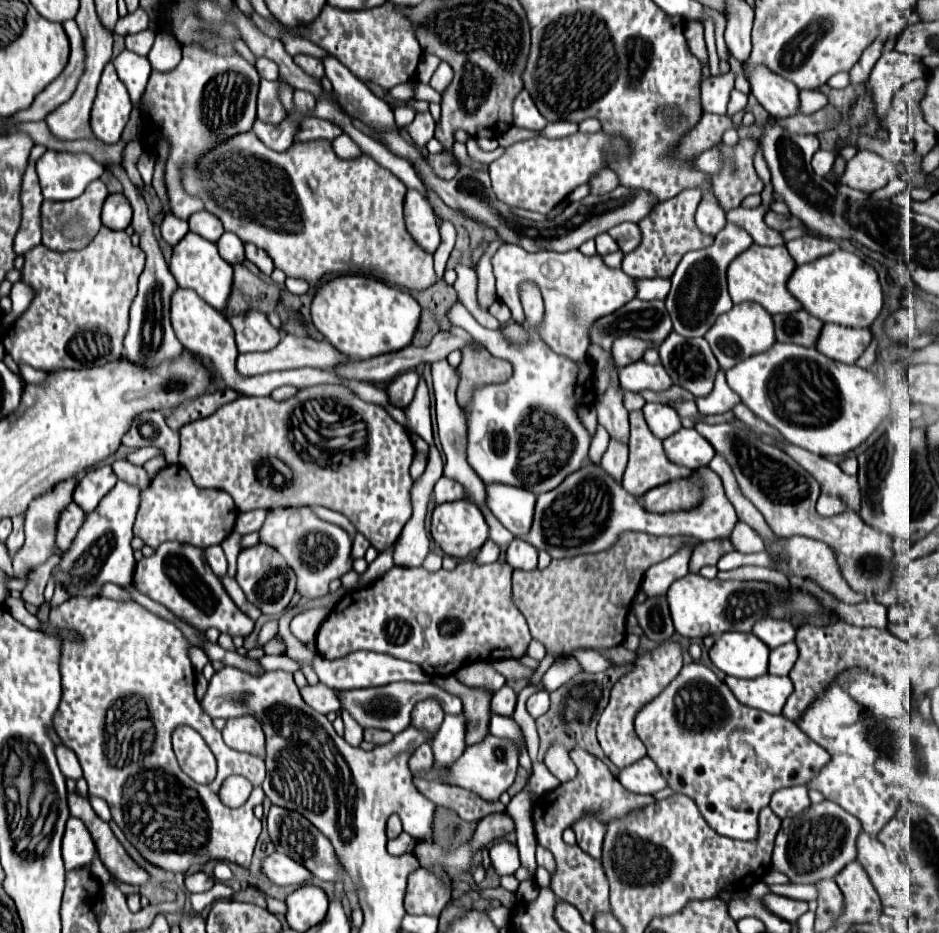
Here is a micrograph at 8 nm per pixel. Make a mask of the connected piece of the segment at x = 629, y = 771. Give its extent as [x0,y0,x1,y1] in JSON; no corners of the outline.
[618,756,668,794]

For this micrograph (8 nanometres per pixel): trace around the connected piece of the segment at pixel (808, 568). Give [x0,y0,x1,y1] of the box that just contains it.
[718,536,864,602]

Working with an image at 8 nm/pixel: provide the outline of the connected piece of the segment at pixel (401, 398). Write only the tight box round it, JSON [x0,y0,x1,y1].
[388,370,420,408]

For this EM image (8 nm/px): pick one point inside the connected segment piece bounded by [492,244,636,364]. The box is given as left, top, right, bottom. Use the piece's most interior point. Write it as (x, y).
(577, 290)

